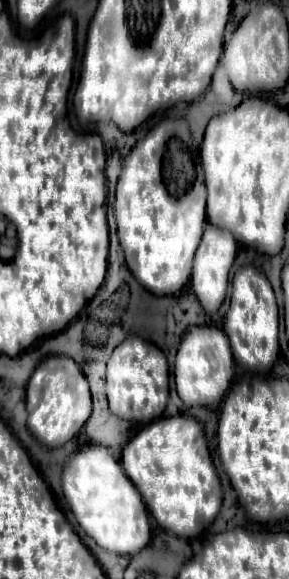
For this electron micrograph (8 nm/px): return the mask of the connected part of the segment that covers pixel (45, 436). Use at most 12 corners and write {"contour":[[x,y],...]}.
{"contour":[[43,359],[27,383],[27,427],[61,447],[91,413],[81,367]]}

